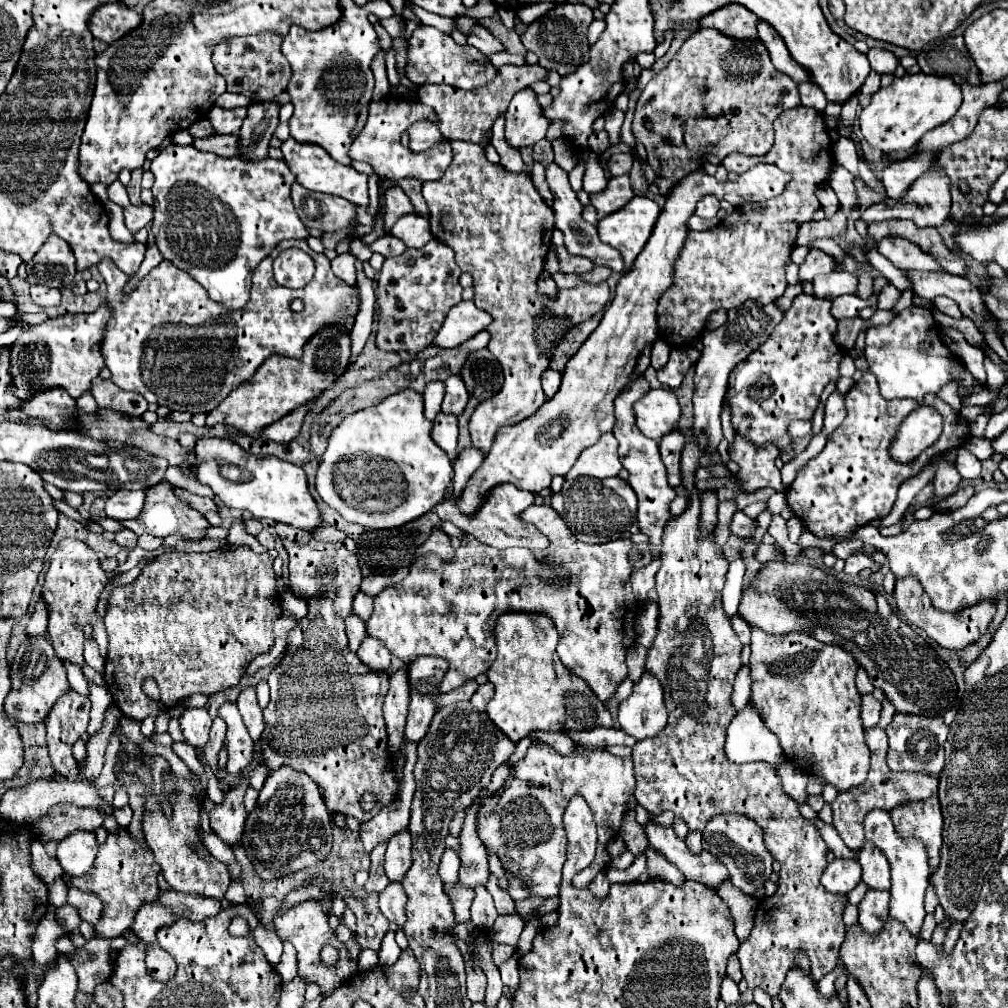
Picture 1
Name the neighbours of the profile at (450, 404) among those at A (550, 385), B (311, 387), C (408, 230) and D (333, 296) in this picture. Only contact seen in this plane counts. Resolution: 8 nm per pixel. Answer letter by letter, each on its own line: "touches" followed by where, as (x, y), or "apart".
A: apart
B: apart
C: apart
D: apart

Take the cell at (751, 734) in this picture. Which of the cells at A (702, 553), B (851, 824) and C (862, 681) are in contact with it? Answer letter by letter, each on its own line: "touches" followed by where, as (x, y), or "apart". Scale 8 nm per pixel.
A: touches (745, 762)
B: apart
C: apart

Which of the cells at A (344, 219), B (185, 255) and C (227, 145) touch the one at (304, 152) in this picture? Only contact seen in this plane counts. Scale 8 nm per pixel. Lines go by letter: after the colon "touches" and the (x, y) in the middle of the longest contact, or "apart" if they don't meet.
A: touches (331, 195)
B: touches (289, 169)
C: apart

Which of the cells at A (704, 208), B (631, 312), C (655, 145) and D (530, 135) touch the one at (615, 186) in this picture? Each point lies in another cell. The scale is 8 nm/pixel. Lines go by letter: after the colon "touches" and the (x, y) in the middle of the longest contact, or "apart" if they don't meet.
A: apart
B: apart
C: apart
D: apart

